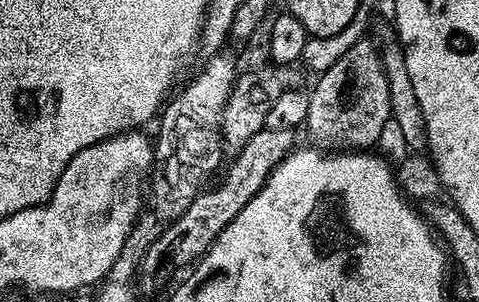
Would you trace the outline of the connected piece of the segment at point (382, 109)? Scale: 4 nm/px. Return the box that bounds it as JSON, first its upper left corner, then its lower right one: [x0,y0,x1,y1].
[304,38,390,150]

